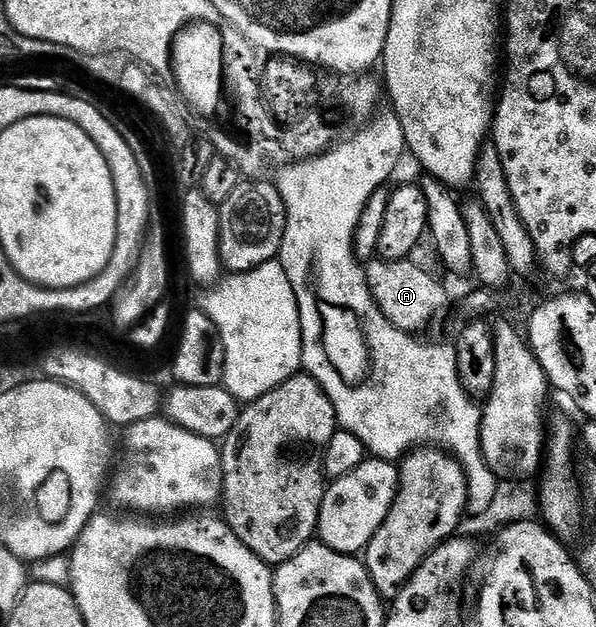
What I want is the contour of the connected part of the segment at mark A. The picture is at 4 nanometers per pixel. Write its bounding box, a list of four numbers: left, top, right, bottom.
[365,258,450,334]

